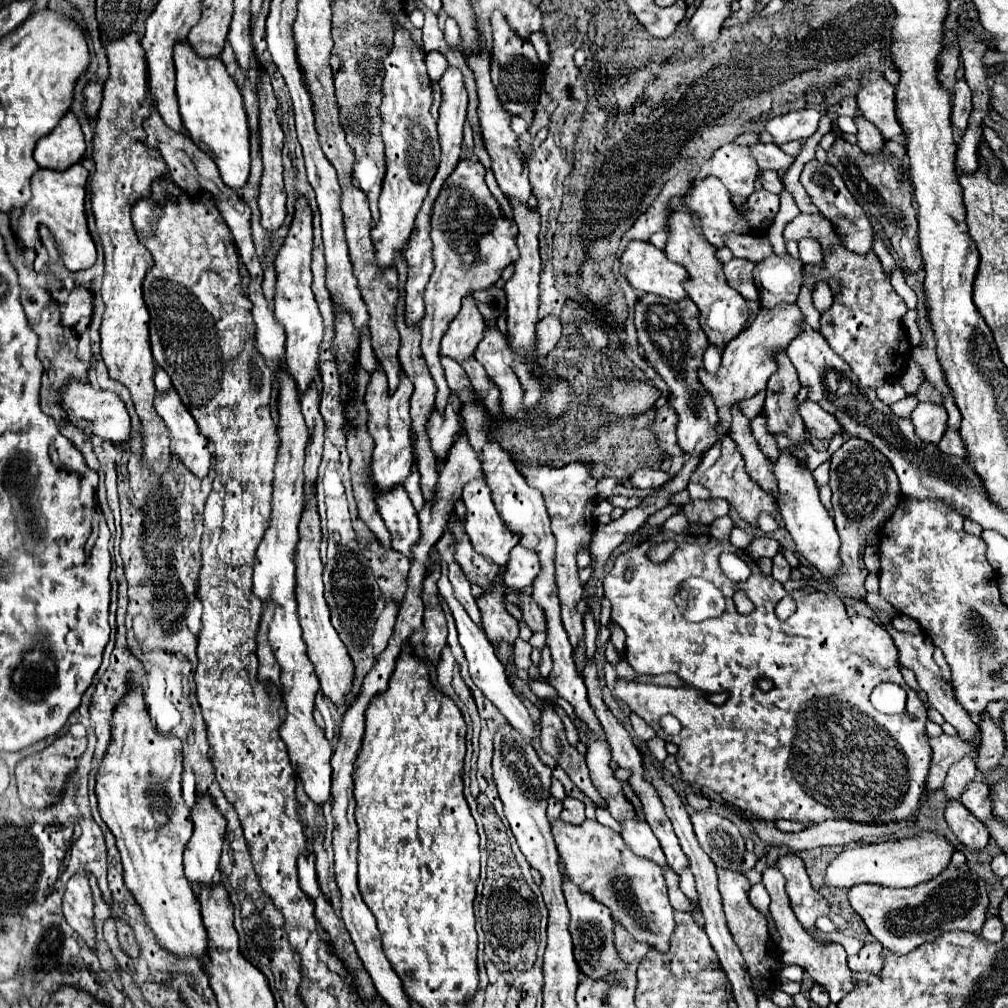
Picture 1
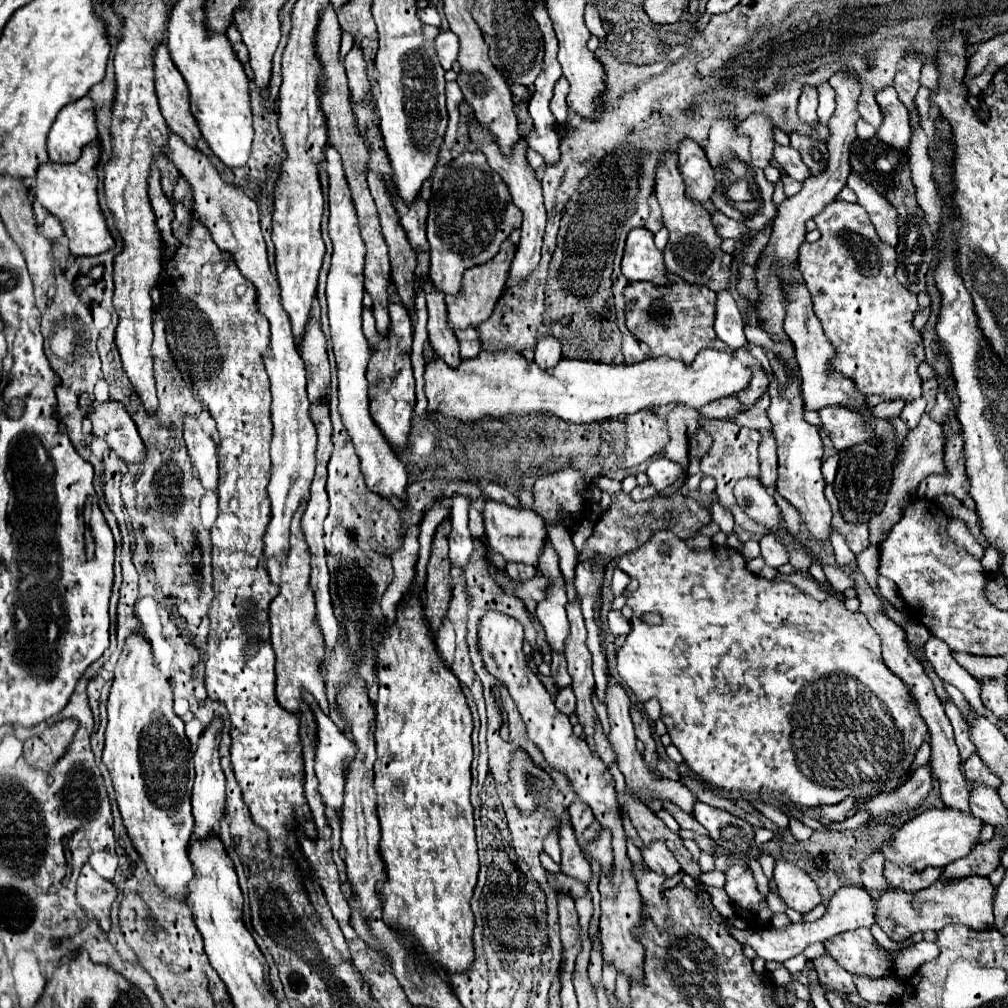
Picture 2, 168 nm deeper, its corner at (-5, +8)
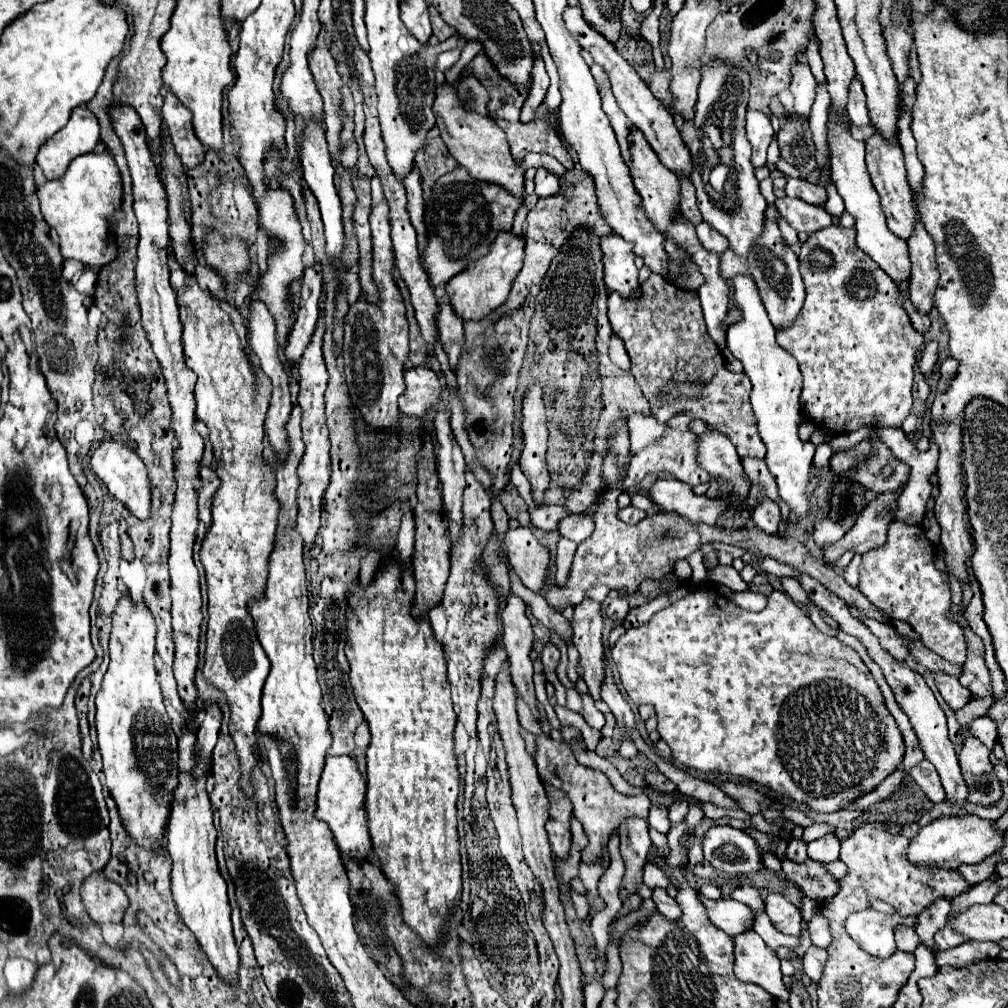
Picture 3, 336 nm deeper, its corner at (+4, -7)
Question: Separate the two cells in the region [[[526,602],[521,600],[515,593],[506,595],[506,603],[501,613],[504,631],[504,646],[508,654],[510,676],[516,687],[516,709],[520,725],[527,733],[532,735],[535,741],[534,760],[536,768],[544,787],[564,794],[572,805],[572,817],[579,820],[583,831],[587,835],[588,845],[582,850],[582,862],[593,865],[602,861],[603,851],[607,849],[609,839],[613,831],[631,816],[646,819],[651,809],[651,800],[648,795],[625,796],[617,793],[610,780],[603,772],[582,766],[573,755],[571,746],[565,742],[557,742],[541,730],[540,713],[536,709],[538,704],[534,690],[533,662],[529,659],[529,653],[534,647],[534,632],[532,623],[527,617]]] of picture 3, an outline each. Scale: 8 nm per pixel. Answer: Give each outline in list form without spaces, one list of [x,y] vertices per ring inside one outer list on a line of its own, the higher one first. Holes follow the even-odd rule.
[[[508,593],[501,613],[501,628],[504,631],[504,646],[513,684],[517,693],[534,709],[535,717],[539,718],[540,713],[536,709],[538,701],[533,686],[533,662],[529,659],[529,653],[534,647],[534,632],[525,613],[527,608],[526,602],[519,596]]]
[[[516,693],[516,709],[520,725],[535,741],[533,757],[544,787],[564,794],[572,805],[572,817],[579,820],[587,835],[588,845],[581,852],[582,862],[588,865],[600,863],[613,831],[616,831],[627,817],[646,819],[651,809],[651,800],[646,794],[631,797],[621,795],[614,790],[603,772],[579,764],[567,741],[557,742],[541,730],[540,719],[535,717],[534,709],[530,708],[530,704],[527,704],[519,693]]]

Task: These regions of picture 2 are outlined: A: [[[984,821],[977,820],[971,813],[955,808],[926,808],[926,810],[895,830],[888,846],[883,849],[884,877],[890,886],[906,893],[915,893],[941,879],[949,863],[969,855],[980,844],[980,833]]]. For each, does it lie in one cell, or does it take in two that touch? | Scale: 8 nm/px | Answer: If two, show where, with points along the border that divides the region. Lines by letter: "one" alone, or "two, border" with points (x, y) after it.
A: two, border (886, 859), (894, 863), (908, 864), (918, 871), (925, 867), (943, 868)

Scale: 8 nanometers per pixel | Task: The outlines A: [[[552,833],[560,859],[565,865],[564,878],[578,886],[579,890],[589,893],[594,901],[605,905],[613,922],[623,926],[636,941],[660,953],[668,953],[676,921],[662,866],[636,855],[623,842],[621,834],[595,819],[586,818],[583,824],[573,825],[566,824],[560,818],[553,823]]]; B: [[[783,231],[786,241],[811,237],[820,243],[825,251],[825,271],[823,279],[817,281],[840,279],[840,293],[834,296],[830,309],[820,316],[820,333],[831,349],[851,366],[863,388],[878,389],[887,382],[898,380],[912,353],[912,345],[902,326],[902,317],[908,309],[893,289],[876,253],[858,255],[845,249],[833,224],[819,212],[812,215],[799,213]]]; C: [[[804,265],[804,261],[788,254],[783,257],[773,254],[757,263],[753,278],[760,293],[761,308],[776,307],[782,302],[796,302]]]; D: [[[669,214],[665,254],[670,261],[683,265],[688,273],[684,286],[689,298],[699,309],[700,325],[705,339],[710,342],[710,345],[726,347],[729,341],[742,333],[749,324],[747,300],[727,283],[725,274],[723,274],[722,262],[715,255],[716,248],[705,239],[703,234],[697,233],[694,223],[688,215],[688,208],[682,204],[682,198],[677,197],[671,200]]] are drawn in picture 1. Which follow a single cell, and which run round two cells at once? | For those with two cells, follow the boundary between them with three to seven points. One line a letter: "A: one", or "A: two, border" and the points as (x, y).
A: one
B: one
C: one
D: one

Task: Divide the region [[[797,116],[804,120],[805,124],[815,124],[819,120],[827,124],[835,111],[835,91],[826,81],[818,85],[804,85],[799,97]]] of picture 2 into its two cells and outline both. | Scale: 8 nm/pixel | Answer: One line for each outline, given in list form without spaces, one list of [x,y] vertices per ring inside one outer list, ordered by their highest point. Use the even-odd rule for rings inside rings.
[[[826,81],[818,85],[819,105],[817,116],[822,124],[827,124],[835,111],[835,91]]]
[[[804,85],[799,98],[797,116],[801,117],[801,120],[804,120],[805,124],[815,124],[819,120],[817,116],[817,108],[819,105],[817,88],[813,85]]]

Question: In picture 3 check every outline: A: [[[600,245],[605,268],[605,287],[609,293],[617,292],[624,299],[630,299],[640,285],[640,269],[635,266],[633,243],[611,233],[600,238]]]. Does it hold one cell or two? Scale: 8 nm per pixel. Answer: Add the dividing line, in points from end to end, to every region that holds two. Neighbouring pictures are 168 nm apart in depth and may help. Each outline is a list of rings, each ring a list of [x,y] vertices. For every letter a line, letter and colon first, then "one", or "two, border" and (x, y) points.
A: one

